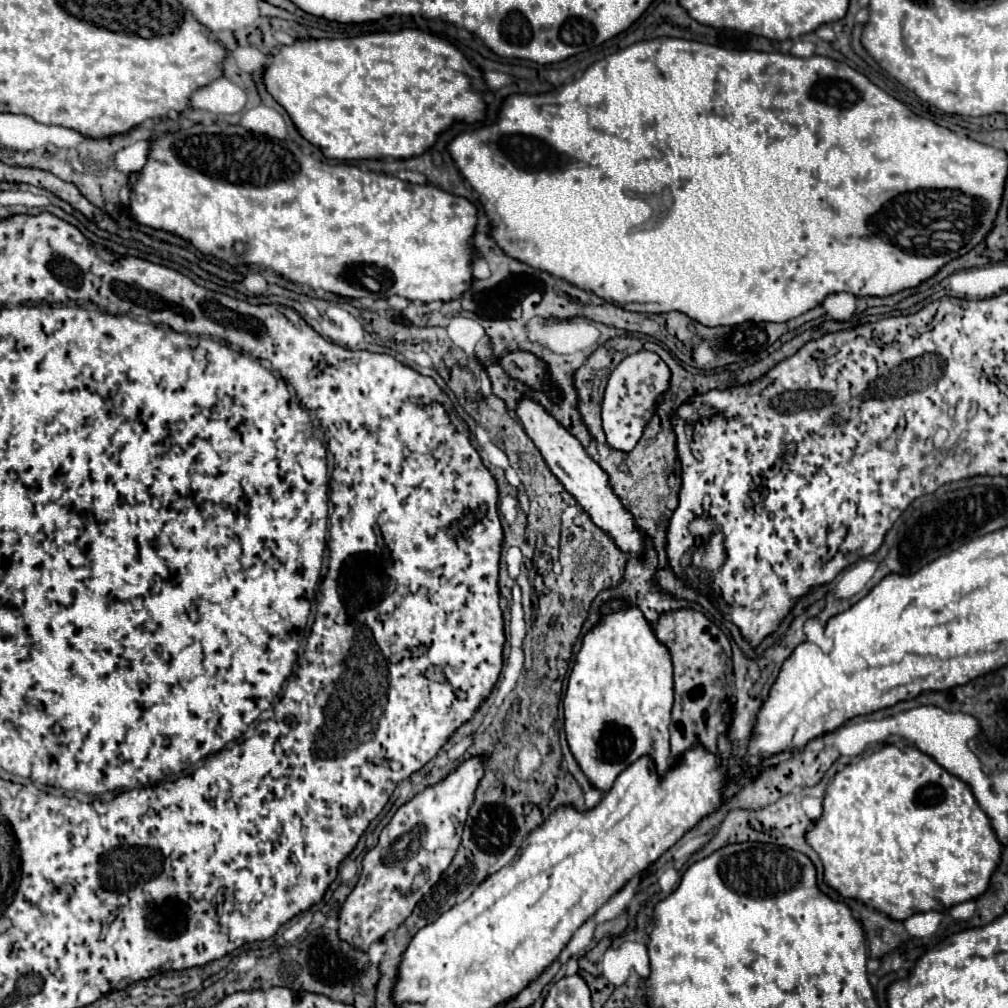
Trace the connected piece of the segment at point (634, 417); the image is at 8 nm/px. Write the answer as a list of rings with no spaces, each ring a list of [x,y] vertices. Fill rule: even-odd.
[[[639,351],[625,357],[609,375],[607,393],[603,401],[603,431],[607,435],[607,443],[619,451],[631,451],[635,441],[641,439],[645,427],[655,415],[657,403],[661,401],[661,391],[669,387],[671,371],[667,363],[651,351]]]

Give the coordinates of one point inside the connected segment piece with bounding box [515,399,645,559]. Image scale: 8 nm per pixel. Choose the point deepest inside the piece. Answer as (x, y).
(583, 478)

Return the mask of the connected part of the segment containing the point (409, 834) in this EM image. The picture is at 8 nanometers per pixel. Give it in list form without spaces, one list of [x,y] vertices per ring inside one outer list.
[[[473,757],[461,763],[447,779],[427,787],[397,809],[391,823],[381,831],[377,847],[365,855],[359,881],[339,911],[339,939],[365,951],[373,941],[379,941],[385,933],[397,929],[411,915],[417,901],[423,897],[423,889],[413,891],[415,875],[425,873],[427,881],[423,887],[429,889],[449,867],[461,843],[467,811],[481,777],[481,759]]]

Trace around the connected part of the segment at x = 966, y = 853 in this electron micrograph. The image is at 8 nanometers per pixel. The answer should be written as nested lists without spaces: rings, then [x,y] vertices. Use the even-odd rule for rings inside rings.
[[[885,745],[879,751],[871,753],[869,757],[861,757],[857,763],[847,765],[845,769],[837,771],[833,781],[827,785],[825,799],[823,799],[823,813],[811,825],[811,829],[805,833],[805,841],[821,857],[823,879],[825,879],[825,883],[829,887],[833,887],[841,897],[859,899],[865,905],[869,905],[869,907],[873,907],[877,911],[883,911],[885,915],[889,915],[895,921],[907,919],[913,911],[931,911],[931,909],[945,911],[945,909],[951,909],[955,903],[977,899],[979,895],[983,895],[987,891],[987,883],[989,883],[989,879],[991,879],[991,875],[993,875],[993,871],[995,871],[995,867],[999,863],[999,855],[1001,855],[1001,847],[999,847],[999,841],[995,839],[989,817],[985,815],[983,809],[979,809],[971,789],[959,777],[947,773],[941,765],[937,765],[931,757],[927,757],[919,749],[915,749],[915,747],[897,747],[897,745]]]

